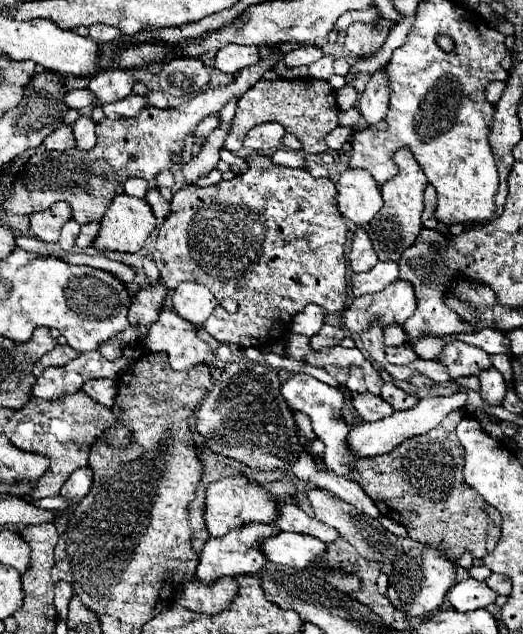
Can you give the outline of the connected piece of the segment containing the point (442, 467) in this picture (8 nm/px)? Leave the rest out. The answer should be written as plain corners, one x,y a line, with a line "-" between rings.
466,409
452,411
440,425
430,429
426,435
412,437
398,445
394,451
378,457
364,457
356,463
352,477
362,485
366,495
382,509
382,513
396,523
404,525
408,529
408,535
424,545
430,545
434,549
440,549
448,559
458,561
464,553
470,553
476,557
486,557
500,539
500,525
502,517
492,505
488,505
466,481
462,475
464,469
464,449
456,437
456,425
466,415

